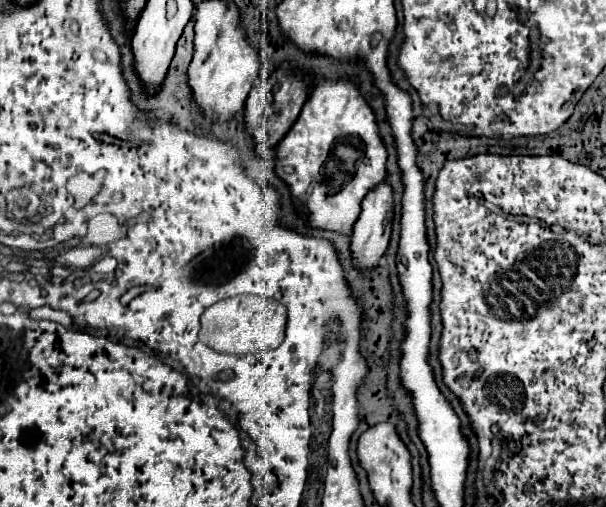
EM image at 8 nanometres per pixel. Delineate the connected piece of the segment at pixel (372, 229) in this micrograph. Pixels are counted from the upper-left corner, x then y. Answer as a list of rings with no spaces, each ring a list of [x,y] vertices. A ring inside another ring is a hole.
[[[381,182],[361,202],[359,220],[353,226],[351,252],[355,264],[371,270],[387,250],[393,226],[393,188]]]

